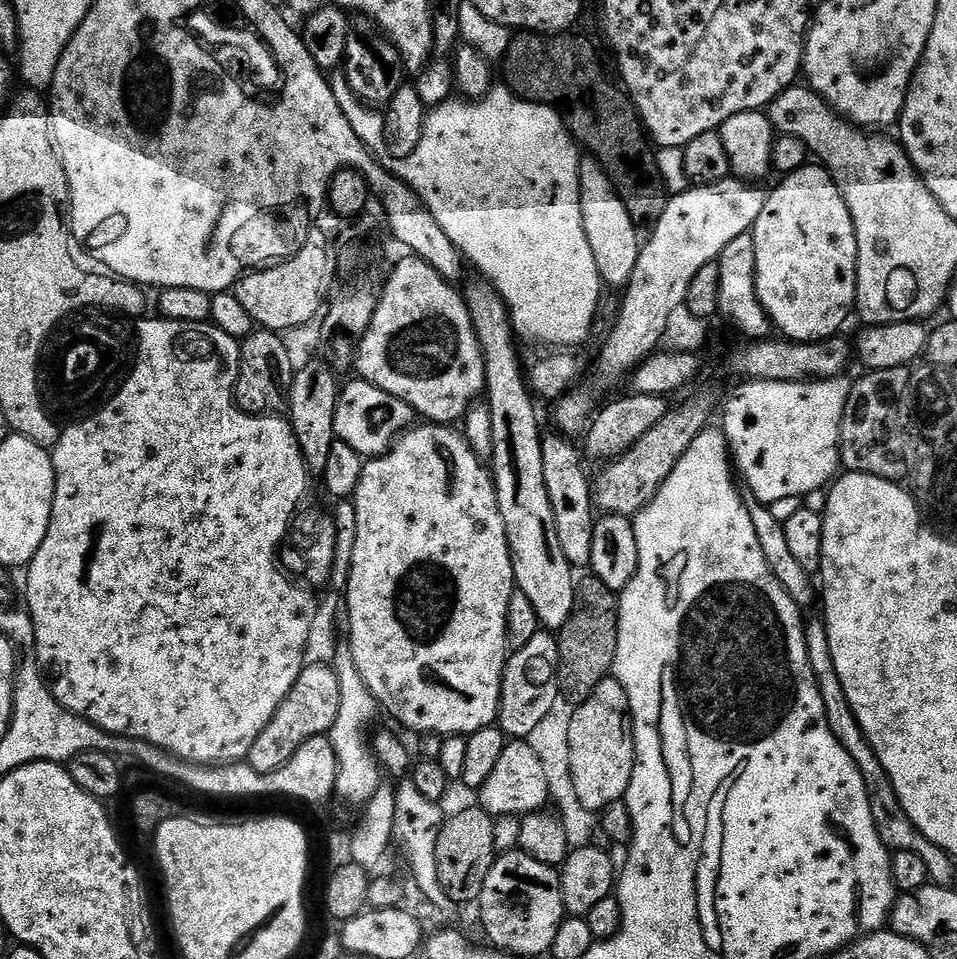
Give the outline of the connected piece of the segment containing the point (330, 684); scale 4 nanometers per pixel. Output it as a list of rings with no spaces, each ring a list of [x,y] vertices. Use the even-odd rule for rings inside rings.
[[[313,662],[312,664],[315,668],[320,668],[320,670],[326,669],[326,676],[328,676],[328,680],[324,682],[326,688],[320,688],[320,690],[314,688],[314,690],[306,690],[306,692],[302,692],[302,694],[308,694],[308,696],[310,696],[310,706],[306,708],[306,710],[308,710],[308,718],[312,718],[312,716],[316,716],[316,712],[320,712],[320,714],[318,714],[320,720],[306,722],[306,724],[308,724],[306,728],[314,728],[314,730],[312,730],[312,732],[306,732],[301,740],[300,698],[297,696],[296,690],[292,689],[287,698],[280,704],[276,716],[263,728],[262,734],[255,739],[248,752],[247,763],[259,773],[270,773],[283,767],[305,741],[327,735],[332,729],[334,722],[336,722],[336,716],[338,716],[338,708],[340,706],[340,688],[337,674],[333,667],[327,663]],[[312,712],[314,712],[314,714],[312,714]]]

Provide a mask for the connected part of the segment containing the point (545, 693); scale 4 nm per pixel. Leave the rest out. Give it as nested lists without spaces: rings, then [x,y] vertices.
[[[539,629],[518,651],[513,651],[505,663],[501,680],[498,726],[507,737],[524,740],[546,718],[558,695],[556,671],[559,666],[558,638],[547,629]]]

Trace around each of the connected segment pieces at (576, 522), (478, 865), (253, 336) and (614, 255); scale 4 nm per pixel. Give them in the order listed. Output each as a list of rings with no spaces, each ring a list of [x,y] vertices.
[[[555,434],[547,439],[545,437],[540,446],[540,451],[543,454],[543,474],[545,480],[545,486],[550,498],[550,504],[554,512],[554,520],[556,522],[557,540],[559,542],[559,548],[563,553],[563,556],[568,559],[570,565],[575,569],[580,568],[587,569],[590,566],[591,560],[591,548],[593,546],[594,527],[596,523],[596,516],[592,514],[592,508],[594,512],[594,494],[592,491],[591,481],[587,480],[586,474],[582,468],[582,460],[577,450],[566,440],[565,437]]]
[[[479,806],[464,808],[456,817],[445,819],[437,842],[438,882],[453,905],[479,901],[482,886],[496,860],[496,828],[489,815]]]
[[[253,330],[243,337],[240,346],[240,376],[236,379],[234,399],[236,407],[249,416],[284,414],[289,411],[294,375],[294,352],[284,345],[279,331]]]
[[[588,176],[580,179],[580,205],[582,206],[583,228],[586,230],[586,238],[590,243],[590,248],[594,251],[594,260],[598,266],[601,281],[608,287],[621,286],[625,287],[631,283],[633,272],[641,252],[642,240],[638,238],[635,220],[628,212],[628,208],[616,191],[615,184],[606,176],[602,178],[588,178]]]

